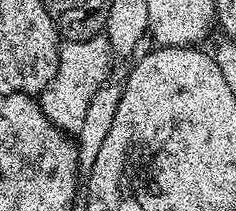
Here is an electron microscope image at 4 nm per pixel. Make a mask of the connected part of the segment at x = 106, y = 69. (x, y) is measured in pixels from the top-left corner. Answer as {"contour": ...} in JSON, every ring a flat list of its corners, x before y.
{"contour":[[96,37,86,43,64,42,59,49,57,77,38,95,39,108,61,130,68,133,78,132,81,121,85,121,85,109,93,101,93,93,108,82,113,56,111,45,106,38]]}

